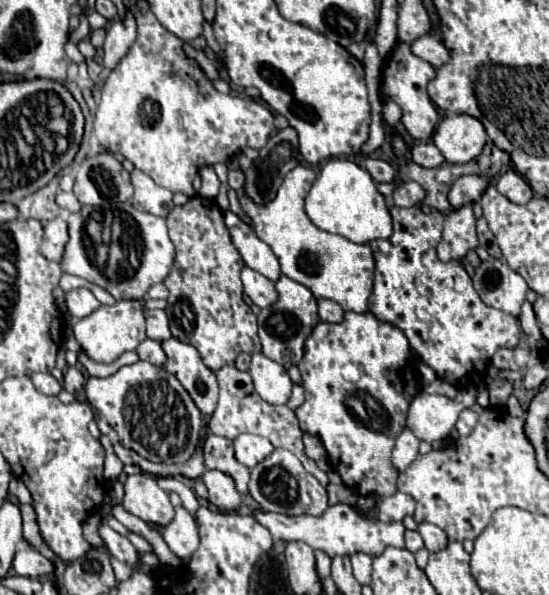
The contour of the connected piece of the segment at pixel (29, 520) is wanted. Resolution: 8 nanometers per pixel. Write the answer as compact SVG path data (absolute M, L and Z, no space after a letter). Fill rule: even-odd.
M20 505L20 511L22 511L22 519L24 519L24 541L30 543L38 553L42 553L46 559L54 561L56 555L54 551L42 541L42 533L38 529L38 523L36 523L36 513L34 513L34 507L32 505Z

